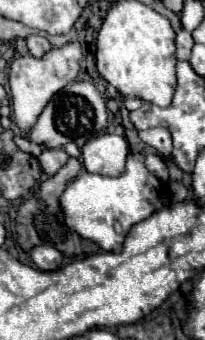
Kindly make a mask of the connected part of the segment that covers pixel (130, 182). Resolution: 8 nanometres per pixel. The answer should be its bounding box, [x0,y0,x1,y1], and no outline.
[60,153,170,253]

